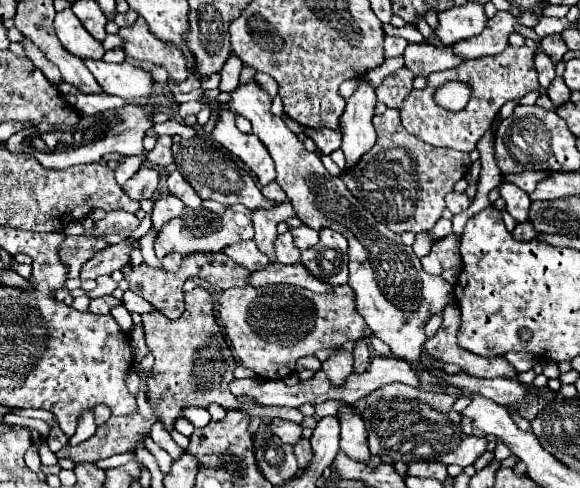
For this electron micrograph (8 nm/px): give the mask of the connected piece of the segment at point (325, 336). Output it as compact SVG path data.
M274 284L262 288L230 288L220 296L220 326L226 332L226 338L232 342L234 354L240 358L244 368L254 370L264 380L282 380L296 372L296 360L302 356L316 354L322 348L342 346L346 340L362 340L372 336L370 328L362 320L362 316L354 308L354 292L352 288L338 286L328 294L312 294L306 288Z

